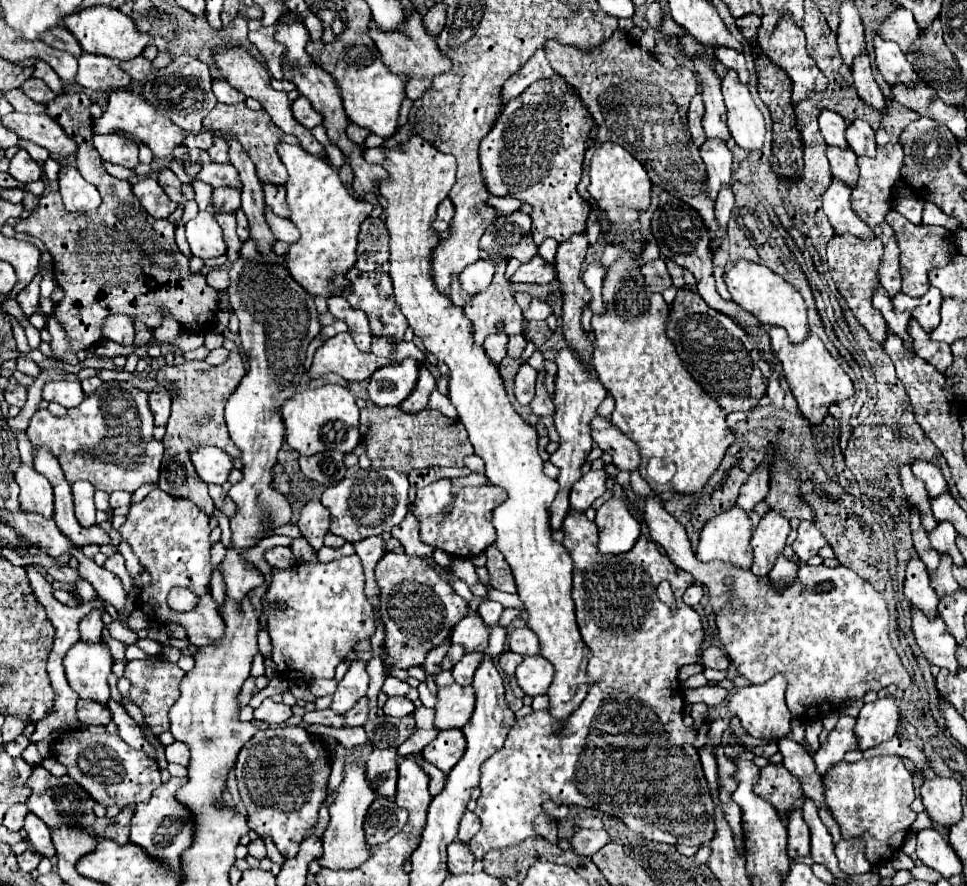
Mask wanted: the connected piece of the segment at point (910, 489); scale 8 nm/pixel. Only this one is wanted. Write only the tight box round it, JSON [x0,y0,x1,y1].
[900,465,938,531]

